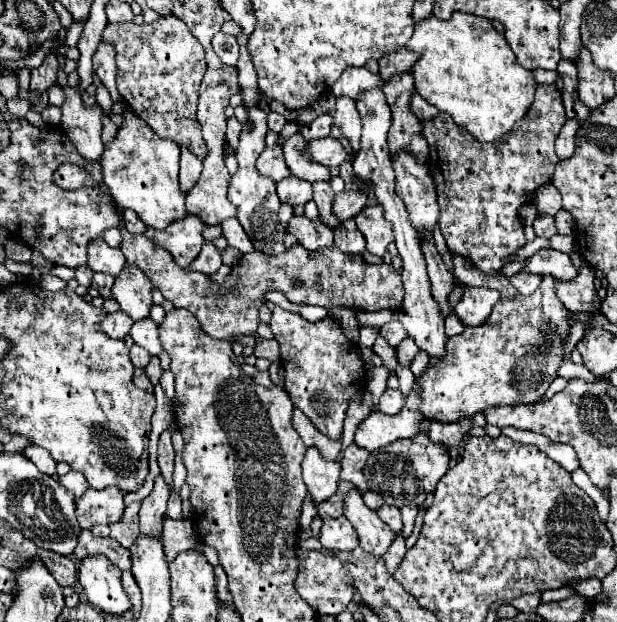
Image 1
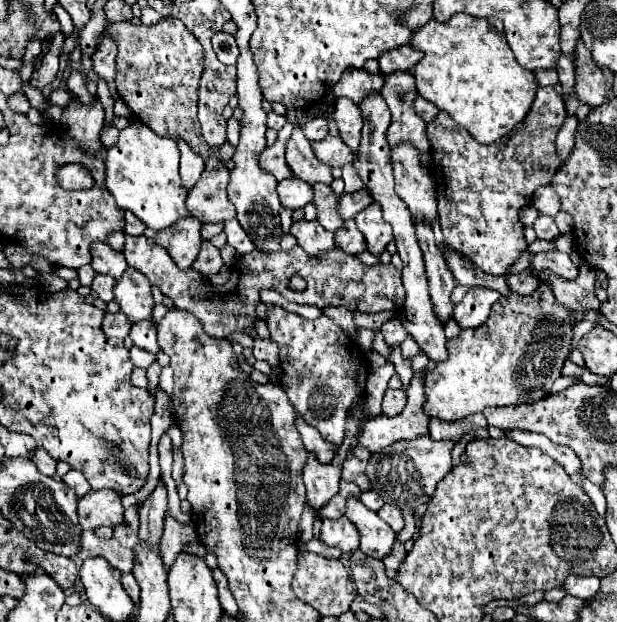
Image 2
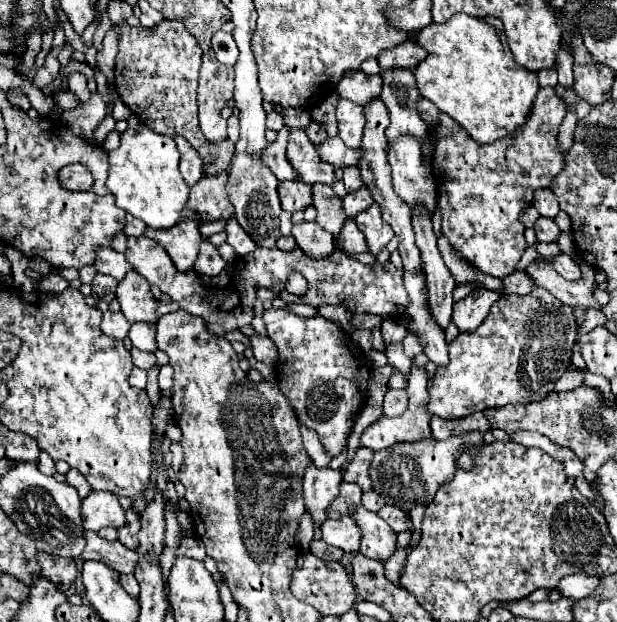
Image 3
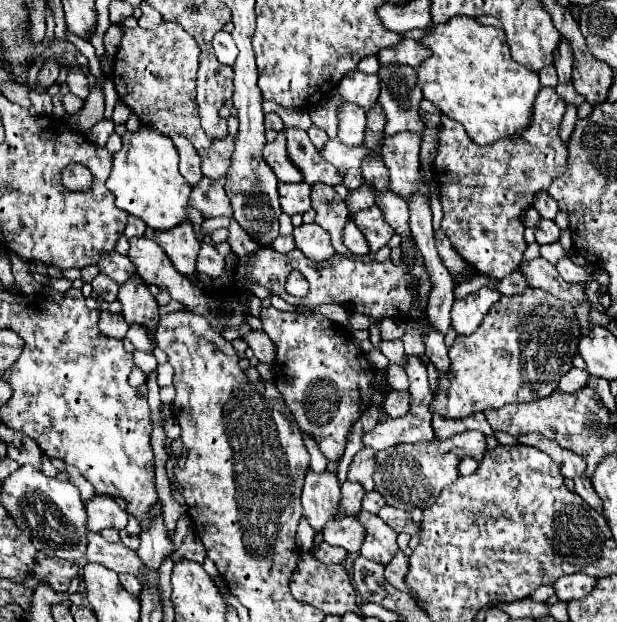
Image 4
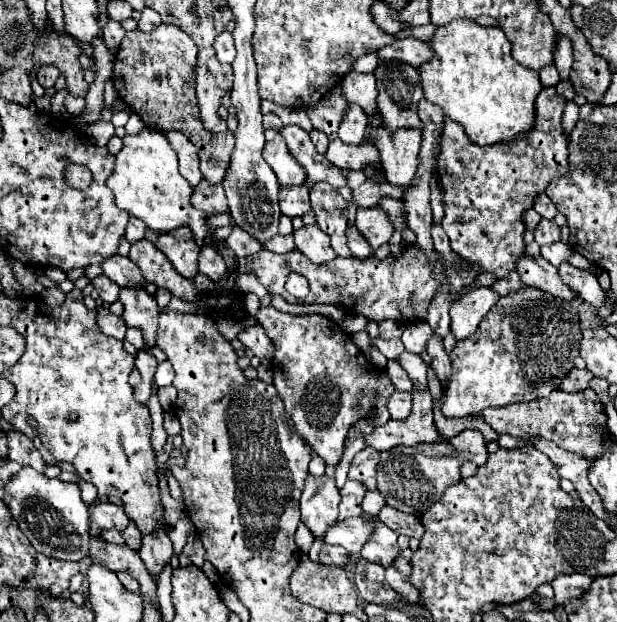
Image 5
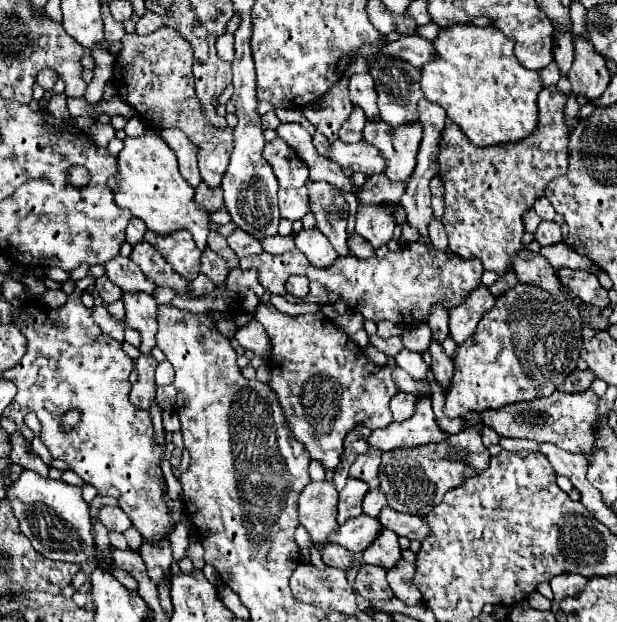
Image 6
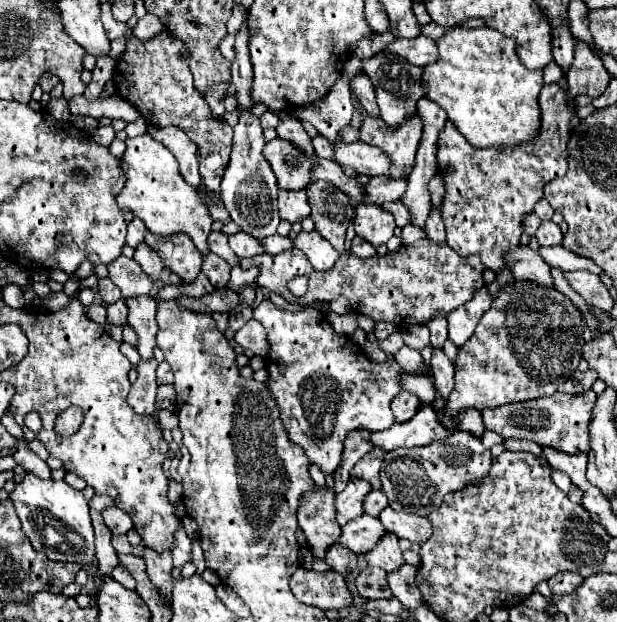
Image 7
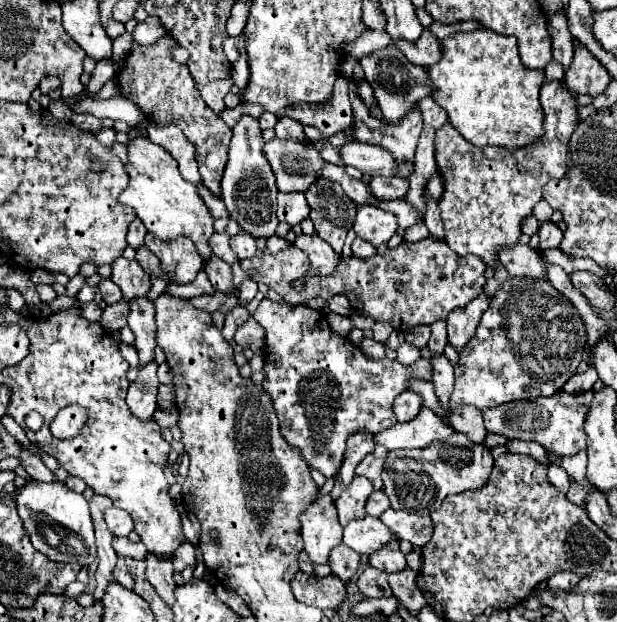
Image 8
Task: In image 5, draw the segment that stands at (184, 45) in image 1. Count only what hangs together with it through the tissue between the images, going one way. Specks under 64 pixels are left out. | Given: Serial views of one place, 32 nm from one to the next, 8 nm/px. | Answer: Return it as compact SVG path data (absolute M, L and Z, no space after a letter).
M160 24L152 32L142 32L140 28L126 32L120 50L114 60L114 76L112 82L116 92L124 104L128 104L144 122L146 128L170 132L182 132L196 148L200 158L202 176L216 184L224 178L226 168L230 164L235 139L232 132L224 132L214 136L204 130L198 100L194 90L196 78L196 56L198 48L188 34L184 34L174 24Z

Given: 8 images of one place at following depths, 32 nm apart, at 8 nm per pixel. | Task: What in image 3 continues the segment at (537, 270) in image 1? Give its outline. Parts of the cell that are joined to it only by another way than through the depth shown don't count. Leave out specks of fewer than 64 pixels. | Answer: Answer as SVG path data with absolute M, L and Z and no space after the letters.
M558 254L554 258L538 256L538 260L544 260L546 264L552 264L552 268L556 268L556 272L566 280L578 280L580 278L580 268L578 268L578 264L574 264L574 260L568 254Z

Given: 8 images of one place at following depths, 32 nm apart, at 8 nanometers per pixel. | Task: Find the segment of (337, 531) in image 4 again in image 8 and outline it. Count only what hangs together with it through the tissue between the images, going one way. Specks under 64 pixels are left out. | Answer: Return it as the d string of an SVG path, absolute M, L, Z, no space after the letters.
M364 516L360 520L352 520L344 526L342 542L356 550L358 554L372 554L384 542L392 538L392 532L374 516Z

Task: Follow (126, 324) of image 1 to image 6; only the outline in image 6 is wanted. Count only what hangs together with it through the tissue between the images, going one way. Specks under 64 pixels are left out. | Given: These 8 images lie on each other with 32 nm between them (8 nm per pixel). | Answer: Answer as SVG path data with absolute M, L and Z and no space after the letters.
M94 306L92 308L92 314L94 314L94 322L100 326L100 330L108 336L112 336L114 340L118 342L124 342L124 330L126 330L126 324L122 320L116 320L108 310L106 306Z

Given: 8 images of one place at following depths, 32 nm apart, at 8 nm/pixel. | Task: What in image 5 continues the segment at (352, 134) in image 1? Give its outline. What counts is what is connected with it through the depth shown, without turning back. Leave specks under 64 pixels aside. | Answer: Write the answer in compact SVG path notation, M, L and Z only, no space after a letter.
M349 103L344 118L340 122L340 130L338 130L338 138L344 144L360 144L365 140L364 132L368 125L368 116L356 104Z

